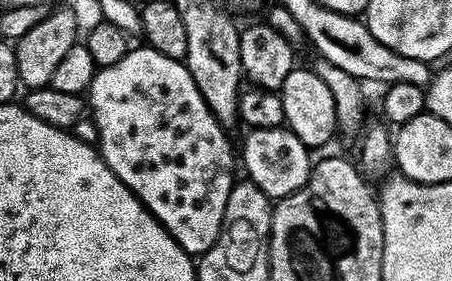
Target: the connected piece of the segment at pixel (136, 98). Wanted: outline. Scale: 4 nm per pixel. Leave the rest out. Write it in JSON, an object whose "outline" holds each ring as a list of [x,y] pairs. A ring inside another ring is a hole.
{"outline":[[[150,47],[128,48],[127,54],[117,63],[96,68],[95,77],[85,94],[89,116],[99,132],[98,151],[103,161],[125,183],[127,192],[137,195],[140,203],[149,210],[177,239],[185,252],[201,255],[213,247],[225,219],[225,203],[229,191],[237,180],[237,157],[231,154],[228,130],[215,118],[213,111],[201,99],[193,75],[186,64]]]}

